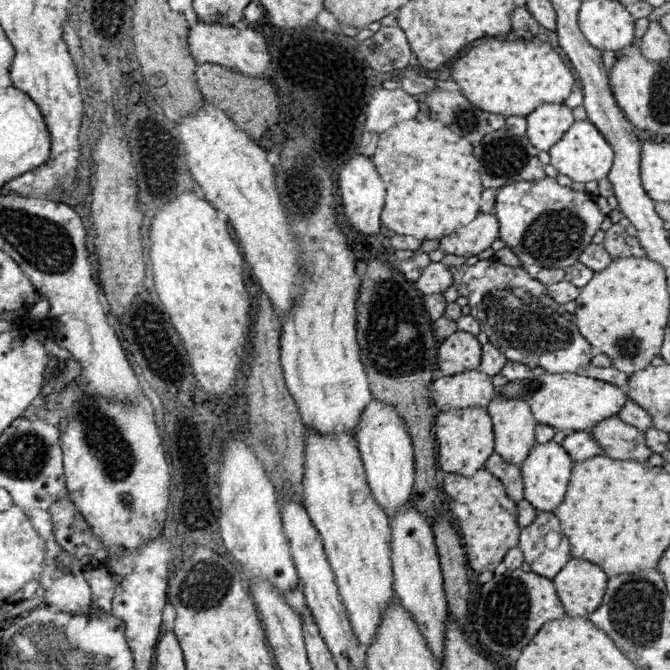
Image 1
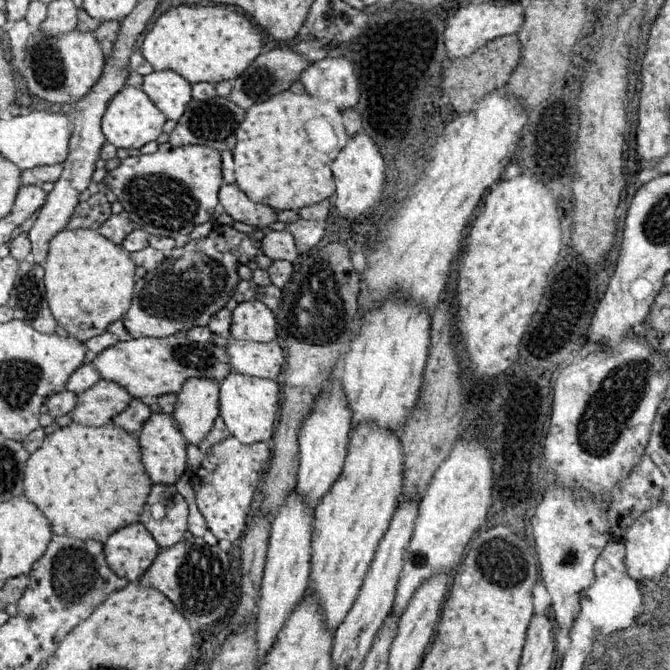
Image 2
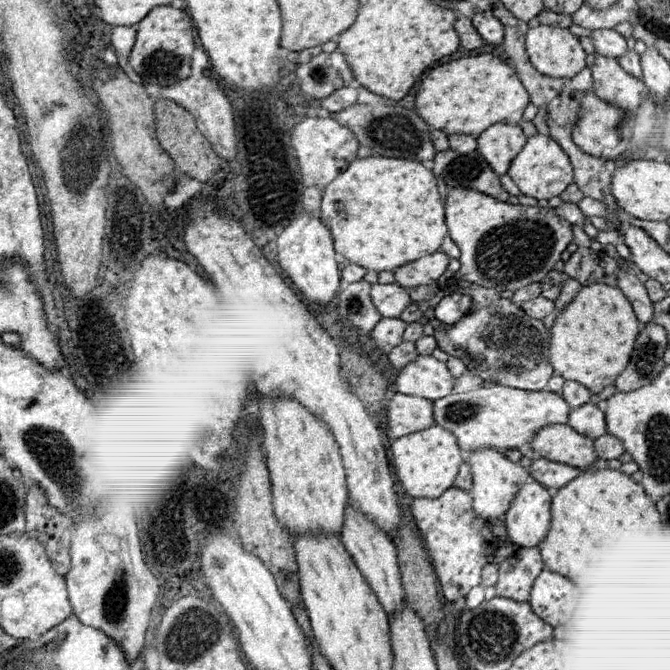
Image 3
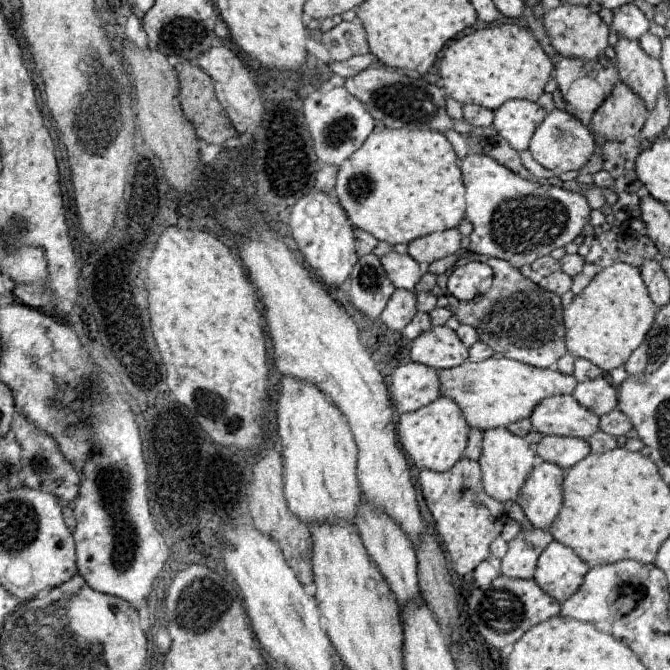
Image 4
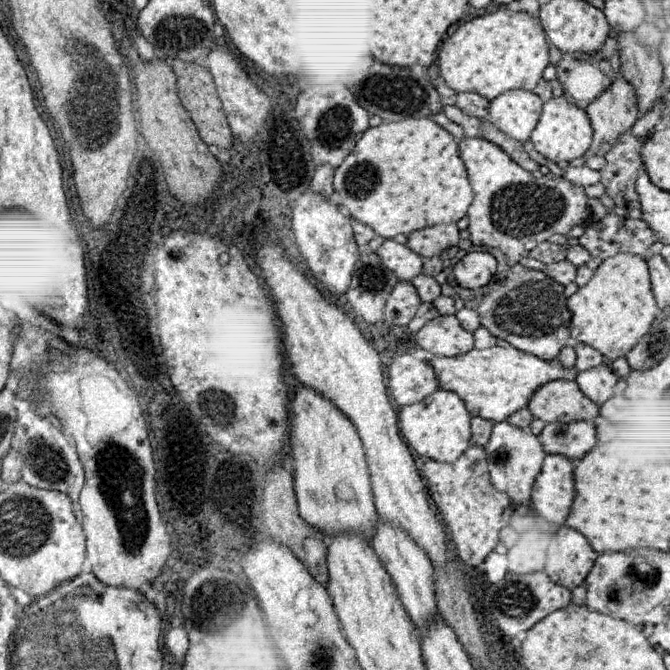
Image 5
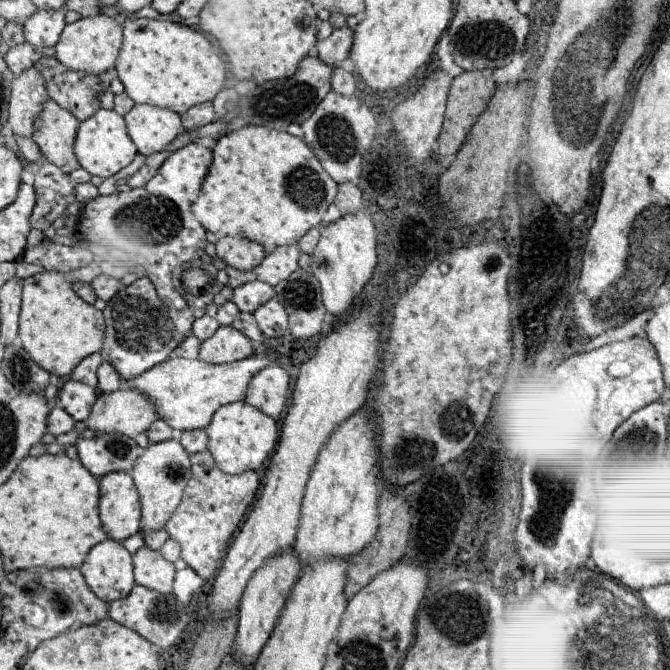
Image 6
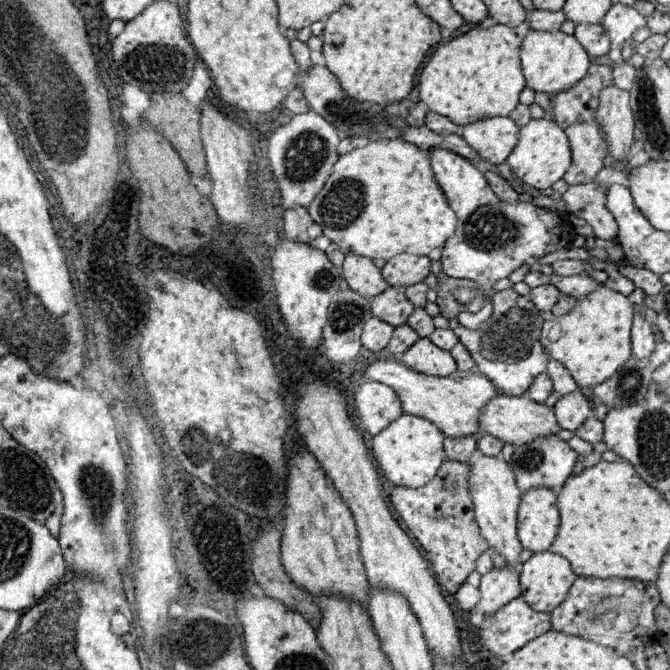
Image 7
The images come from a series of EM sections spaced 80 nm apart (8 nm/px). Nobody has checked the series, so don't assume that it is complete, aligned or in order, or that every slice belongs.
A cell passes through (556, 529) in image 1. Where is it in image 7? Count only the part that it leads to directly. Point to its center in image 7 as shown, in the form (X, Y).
(498, 587)

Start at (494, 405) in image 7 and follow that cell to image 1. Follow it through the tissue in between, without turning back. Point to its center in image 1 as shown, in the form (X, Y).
(620, 441)

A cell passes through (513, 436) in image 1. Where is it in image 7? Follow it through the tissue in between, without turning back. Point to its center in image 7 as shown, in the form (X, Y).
(496, 495)

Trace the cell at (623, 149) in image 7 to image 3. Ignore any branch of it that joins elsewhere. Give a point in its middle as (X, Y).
(611, 82)

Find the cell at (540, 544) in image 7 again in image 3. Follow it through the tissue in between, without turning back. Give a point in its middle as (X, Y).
(527, 520)

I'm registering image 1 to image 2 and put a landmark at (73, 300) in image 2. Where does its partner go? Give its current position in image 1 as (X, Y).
(641, 335)

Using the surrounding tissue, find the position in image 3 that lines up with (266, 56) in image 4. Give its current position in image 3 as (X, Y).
(246, 89)

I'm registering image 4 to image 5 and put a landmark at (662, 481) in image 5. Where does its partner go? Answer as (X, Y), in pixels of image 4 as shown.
(655, 496)

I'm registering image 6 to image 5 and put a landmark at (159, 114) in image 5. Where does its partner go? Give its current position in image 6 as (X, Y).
(508, 117)

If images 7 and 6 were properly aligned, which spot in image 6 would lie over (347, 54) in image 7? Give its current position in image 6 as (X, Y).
(293, 39)

